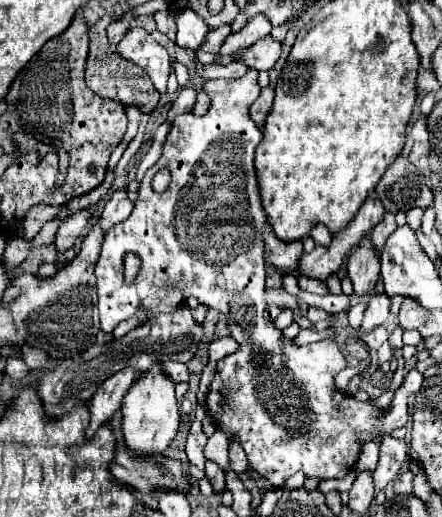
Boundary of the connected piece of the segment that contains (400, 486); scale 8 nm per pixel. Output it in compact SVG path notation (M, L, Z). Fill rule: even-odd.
M406 471L406 473L402 473L402 475L396 477L396 481L394 481L394 491L396 491L398 495L410 495L410 493L414 493L414 491L412 491L412 483L414 483L414 473L412 473L412 471Z

